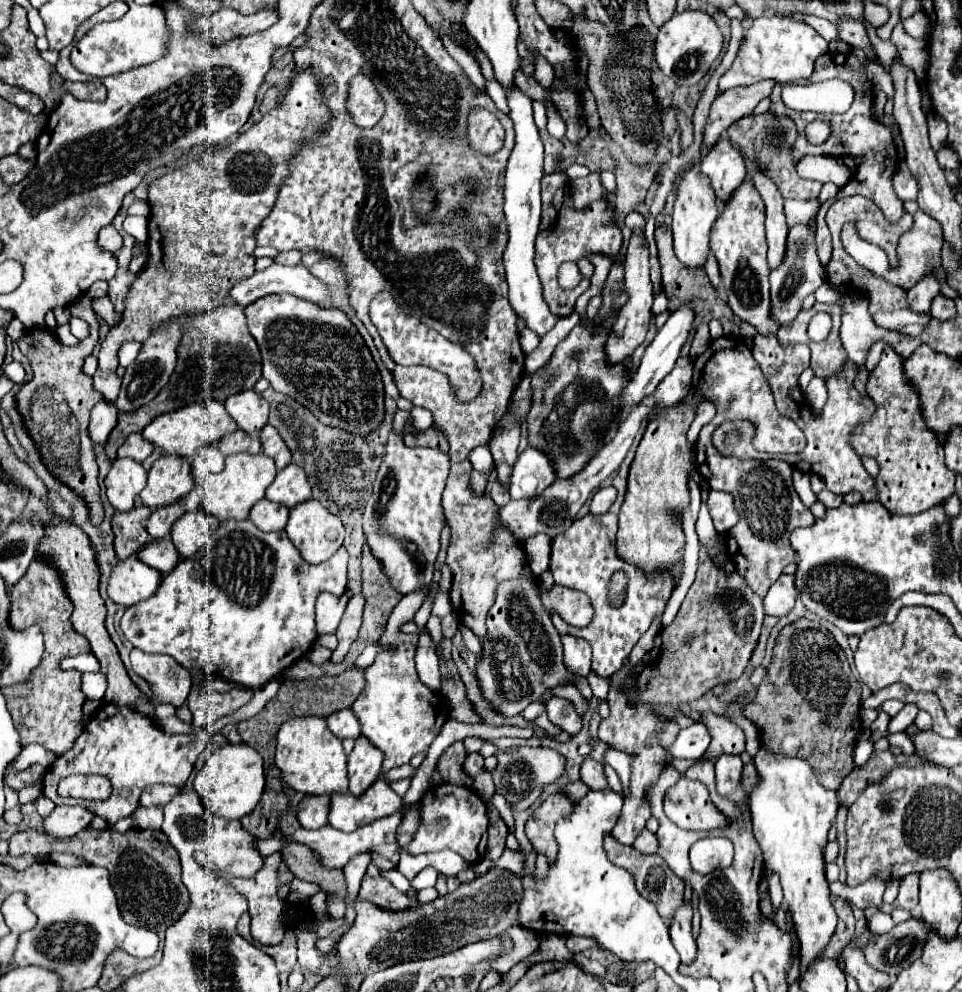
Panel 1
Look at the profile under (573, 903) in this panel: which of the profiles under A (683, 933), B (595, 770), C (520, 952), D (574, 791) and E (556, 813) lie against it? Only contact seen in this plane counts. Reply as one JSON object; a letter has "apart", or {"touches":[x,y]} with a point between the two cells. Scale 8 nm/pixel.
{"A":{"touches":[673,945]},"B":{"touches":[600,789]},"C":{"touches":[530,928]},"D":{"touches":[583,796]},"E":{"touches":[555,836]}}

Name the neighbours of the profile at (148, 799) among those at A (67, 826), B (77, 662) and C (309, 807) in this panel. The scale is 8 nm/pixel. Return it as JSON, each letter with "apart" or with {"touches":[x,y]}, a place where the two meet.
{"A":"apart","B":"apart","C":"apart"}

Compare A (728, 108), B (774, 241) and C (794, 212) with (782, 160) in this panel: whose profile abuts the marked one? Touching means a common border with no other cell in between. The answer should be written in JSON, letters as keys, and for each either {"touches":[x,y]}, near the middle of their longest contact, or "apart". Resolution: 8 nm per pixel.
{"A":{"touches":[736,121]},"B":{"touches":[773,183]},"C":{"touches":[801,200]}}

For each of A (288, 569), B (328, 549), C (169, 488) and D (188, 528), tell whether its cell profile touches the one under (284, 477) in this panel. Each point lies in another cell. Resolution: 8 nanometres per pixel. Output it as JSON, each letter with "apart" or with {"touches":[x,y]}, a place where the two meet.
{"A":"apart","B":{"touches":[300,503]},"C":"apart","D":"apart"}

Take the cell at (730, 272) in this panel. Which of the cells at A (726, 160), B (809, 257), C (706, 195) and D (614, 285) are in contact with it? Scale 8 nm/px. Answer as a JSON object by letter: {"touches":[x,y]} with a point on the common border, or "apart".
{"A":{"touches":[734,189]},"B":{"touches":[769,301]},"C":{"touches":[711,228]},"D":"apart"}

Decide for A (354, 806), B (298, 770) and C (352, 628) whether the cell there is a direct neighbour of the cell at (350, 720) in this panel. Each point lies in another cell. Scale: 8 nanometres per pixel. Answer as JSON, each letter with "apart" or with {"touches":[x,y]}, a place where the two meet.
{"A":"apart","B":{"touches":[331,731]},"C":"apart"}

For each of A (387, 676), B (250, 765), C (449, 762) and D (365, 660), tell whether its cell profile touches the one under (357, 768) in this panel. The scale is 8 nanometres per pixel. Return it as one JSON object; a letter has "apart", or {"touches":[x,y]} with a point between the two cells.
{"A":{"touches":[375,747]},"B":"apart","C":"apart","D":"apart"}

